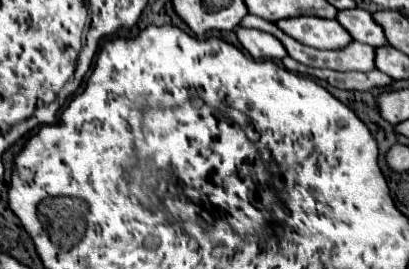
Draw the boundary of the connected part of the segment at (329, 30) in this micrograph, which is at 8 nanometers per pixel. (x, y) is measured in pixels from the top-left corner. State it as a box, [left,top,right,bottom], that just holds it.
[277,17,353,49]

